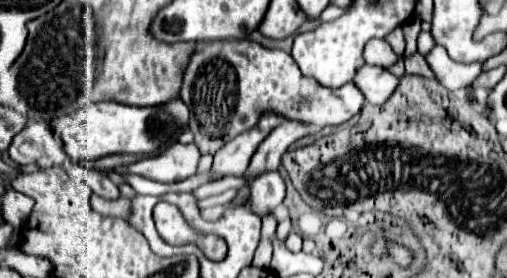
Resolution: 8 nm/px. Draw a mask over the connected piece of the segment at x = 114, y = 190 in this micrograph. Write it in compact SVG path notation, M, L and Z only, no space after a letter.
M90 170L88 176L86 176L86 184L94 190L94 194L106 198L106 200L116 200L120 196L118 192L118 186L112 184L102 172L96 172L96 170Z

